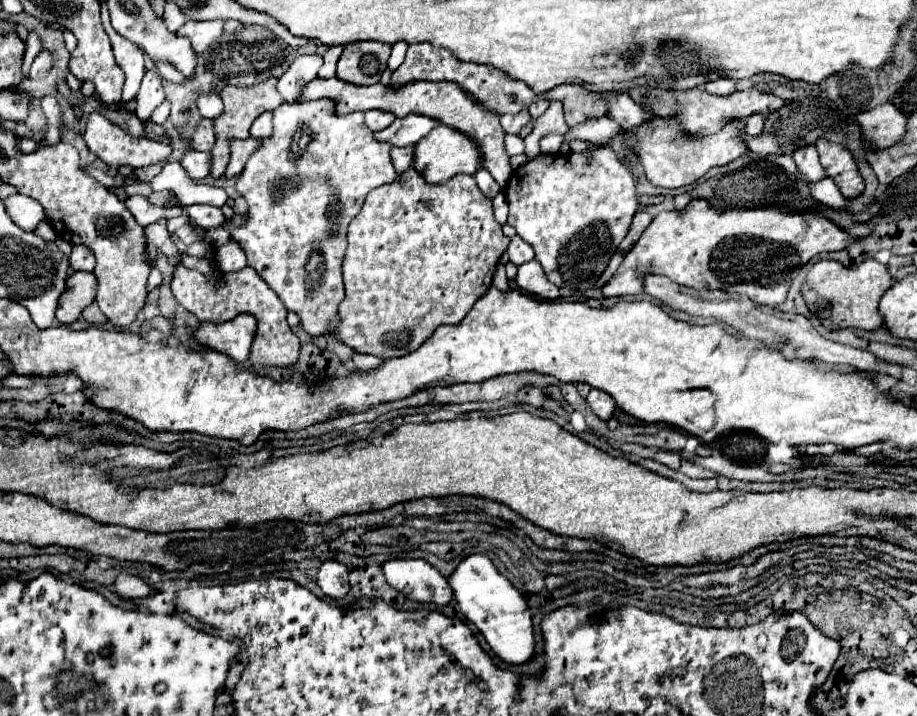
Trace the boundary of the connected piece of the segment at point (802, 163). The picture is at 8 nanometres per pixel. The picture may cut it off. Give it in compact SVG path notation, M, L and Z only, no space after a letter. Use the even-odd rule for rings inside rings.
M809 145L805 149L797 149L797 153L793 153L793 159L797 163L797 169L799 173L807 179L807 181L821 181L825 179L825 169L821 167L819 163L819 155L817 155L817 149L815 145Z

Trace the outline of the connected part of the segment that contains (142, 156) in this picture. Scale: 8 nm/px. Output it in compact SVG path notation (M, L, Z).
M91 113L89 121L87 121L87 131L83 133L83 139L87 143L87 147L101 159L105 161L109 167L119 169L121 165L131 165L133 169L137 167L147 167L147 165L157 165L157 163L167 163L167 157L171 155L171 147L151 141L151 139L135 139L131 135L127 135L123 129L119 129L117 125L113 125L109 119L105 119L99 113Z

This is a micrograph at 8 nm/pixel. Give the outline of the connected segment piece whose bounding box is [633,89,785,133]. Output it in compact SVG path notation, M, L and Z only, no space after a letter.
M635 89L633 91L633 99L639 101L641 95L649 95L651 101L647 103L647 107L651 107L657 115L671 115L671 113L679 113L683 119L683 127L687 133L715 133L725 121L729 119L741 119L747 117L751 113L769 113L769 109L779 109L785 101L781 101L775 95L769 93L761 93L757 89L749 89L749 91L737 91L731 97L717 97L717 95L709 95L703 89L689 89L685 93L675 93L675 91L661 91L661 89L653 89L653 91L643 91L643 89Z

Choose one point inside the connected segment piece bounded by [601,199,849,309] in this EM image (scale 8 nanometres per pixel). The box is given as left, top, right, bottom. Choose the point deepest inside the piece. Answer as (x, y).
(745, 251)

